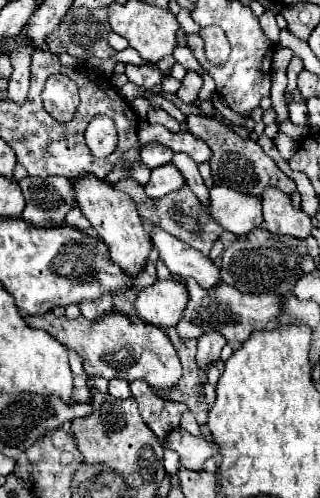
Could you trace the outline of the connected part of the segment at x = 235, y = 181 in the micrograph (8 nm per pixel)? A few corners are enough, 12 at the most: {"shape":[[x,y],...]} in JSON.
{"shape":[[189,115],[187,129],[213,151],[215,185],[261,197],[295,181],[255,141],[217,119]]}

